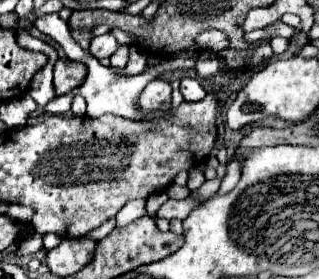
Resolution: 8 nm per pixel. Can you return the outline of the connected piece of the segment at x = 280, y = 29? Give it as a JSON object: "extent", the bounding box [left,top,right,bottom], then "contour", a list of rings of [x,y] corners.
{"extent":[246,21,292,41],"contour":[[[276,21],[276,23],[272,23],[272,25],[266,25],[266,27],[262,27],[262,29],[256,29],[256,31],[248,33],[246,39],[248,39],[248,41],[260,41],[260,39],[264,39],[264,37],[290,37],[290,35],[292,35],[292,27],[288,27],[288,25],[282,23],[282,21]]]}

